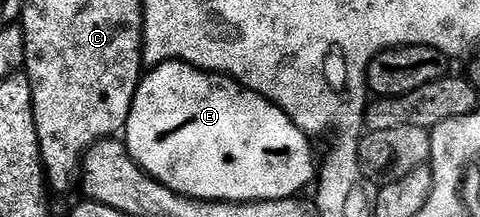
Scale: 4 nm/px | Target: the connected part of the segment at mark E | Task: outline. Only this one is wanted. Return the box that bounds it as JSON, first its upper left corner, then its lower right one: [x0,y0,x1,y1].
[126,60,318,200]

